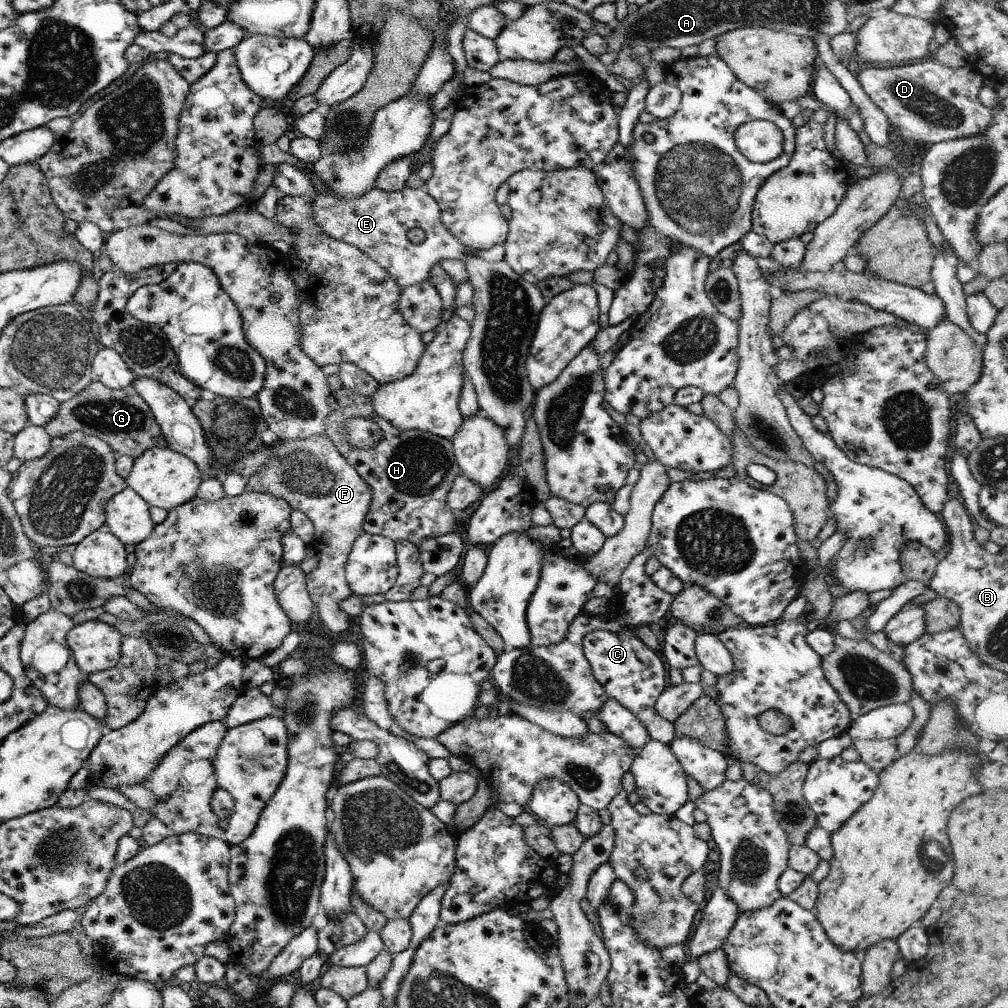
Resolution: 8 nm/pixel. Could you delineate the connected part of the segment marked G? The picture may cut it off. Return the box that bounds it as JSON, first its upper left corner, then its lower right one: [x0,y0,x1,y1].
[44,380,167,459]

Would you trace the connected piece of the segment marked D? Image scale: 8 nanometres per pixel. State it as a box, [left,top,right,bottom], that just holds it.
[856,60,993,146]

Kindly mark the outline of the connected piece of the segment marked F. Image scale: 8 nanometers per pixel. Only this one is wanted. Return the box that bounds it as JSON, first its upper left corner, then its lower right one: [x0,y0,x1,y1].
[245,435,373,638]

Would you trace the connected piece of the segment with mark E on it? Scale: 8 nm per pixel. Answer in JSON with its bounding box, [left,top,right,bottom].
[311,187,467,287]

